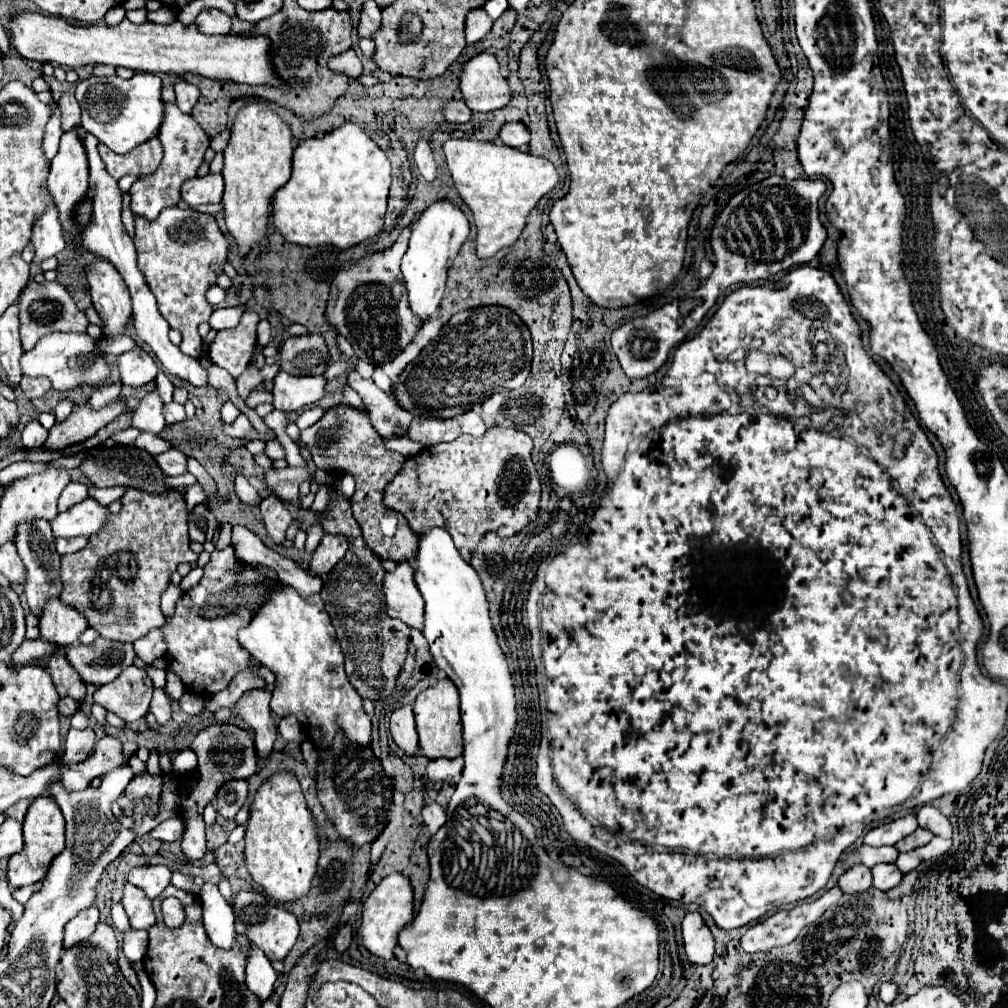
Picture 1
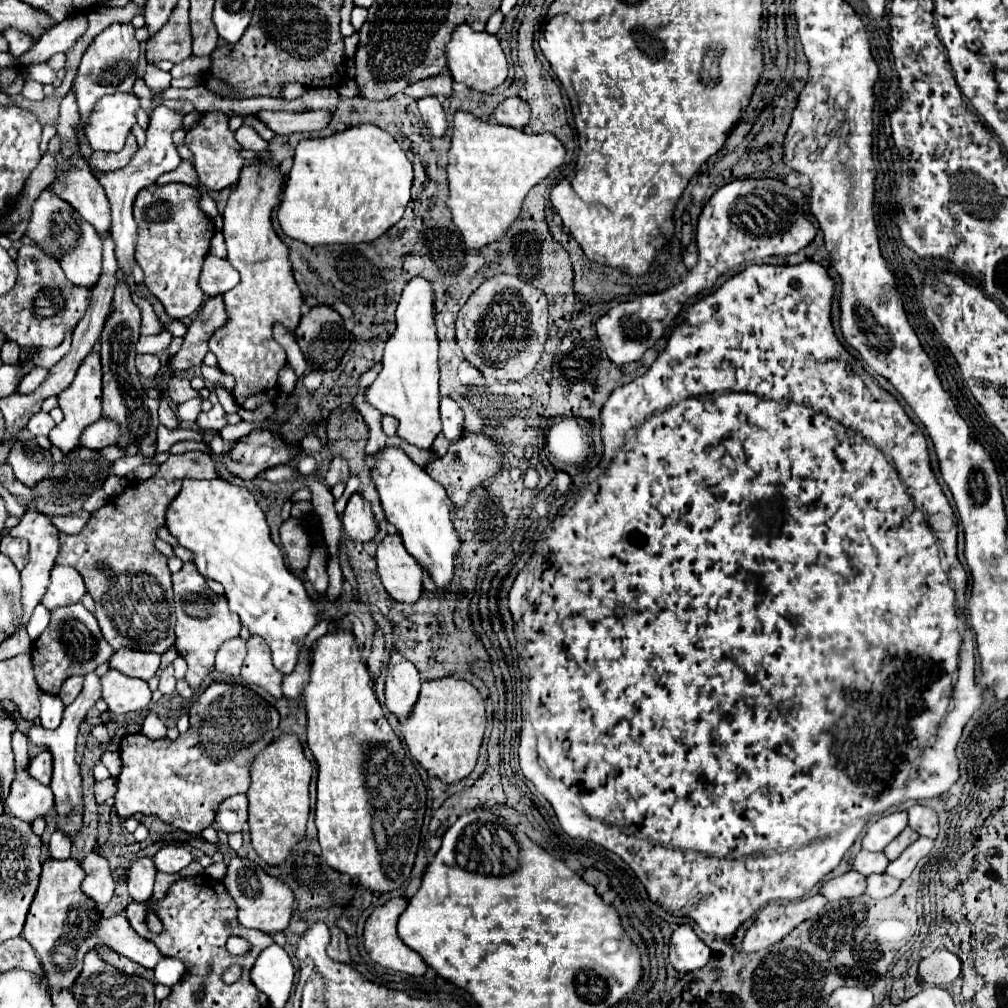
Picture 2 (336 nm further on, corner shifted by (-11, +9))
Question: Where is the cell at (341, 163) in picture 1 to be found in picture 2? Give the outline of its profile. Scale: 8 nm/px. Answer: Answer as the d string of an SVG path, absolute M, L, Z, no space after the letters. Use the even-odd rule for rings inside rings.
M358 124L326 138L308 138L296 146L294 166L284 184L278 222L286 236L304 244L360 244L380 238L394 226L410 200L412 164L398 142L372 124Z

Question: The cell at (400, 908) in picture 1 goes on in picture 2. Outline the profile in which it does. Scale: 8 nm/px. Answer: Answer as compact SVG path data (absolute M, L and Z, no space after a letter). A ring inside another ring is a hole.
M396 896L396 898L392 898L392 900L388 900L386 904L374 908L374 912L368 916L366 926L364 926L364 946L366 946L366 952L370 954L370 958L372 958L376 964L380 964L380 966L384 966L384 968L388 968L388 970L398 970L398 972L406 972L406 974L412 974L412 976L422 976L428 966L424 964L424 960L422 960L412 948L408 948L408 946L400 940L400 936L398 936L398 932L396 932L398 916L406 910L406 904L408 904L406 898Z

